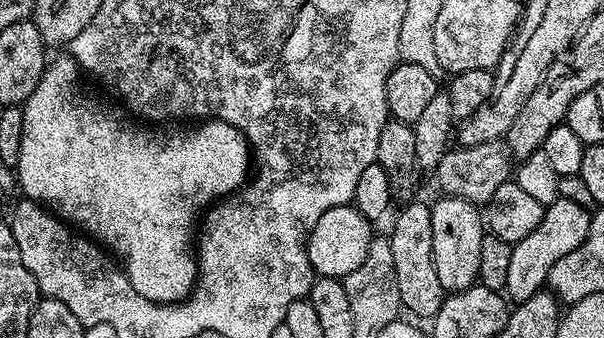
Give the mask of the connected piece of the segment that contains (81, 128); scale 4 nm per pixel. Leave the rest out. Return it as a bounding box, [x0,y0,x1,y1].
[17,56,253,302]

